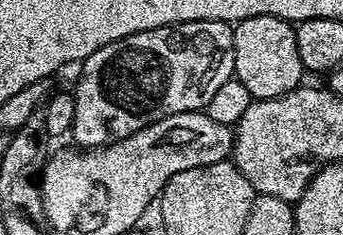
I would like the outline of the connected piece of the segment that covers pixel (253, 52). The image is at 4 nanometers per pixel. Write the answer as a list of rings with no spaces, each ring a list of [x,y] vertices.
[[[252,16],[234,26],[234,77],[248,88],[251,99],[279,98],[303,81],[300,52],[296,49],[296,26],[276,16]]]

